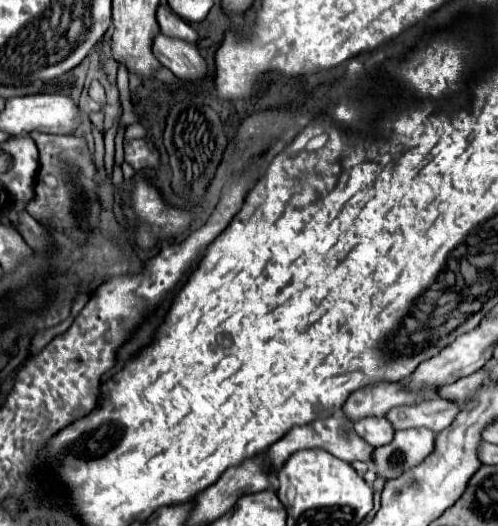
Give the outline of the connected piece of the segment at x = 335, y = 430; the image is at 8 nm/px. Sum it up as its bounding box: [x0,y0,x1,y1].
[268,414,374,470]

